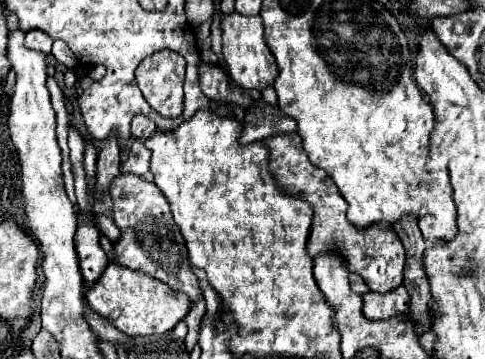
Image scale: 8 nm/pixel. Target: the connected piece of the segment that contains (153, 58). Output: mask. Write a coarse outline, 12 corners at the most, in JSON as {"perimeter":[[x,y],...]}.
{"perimeter":[[157,51],[135,69],[161,117],[183,113],[183,57]]}

